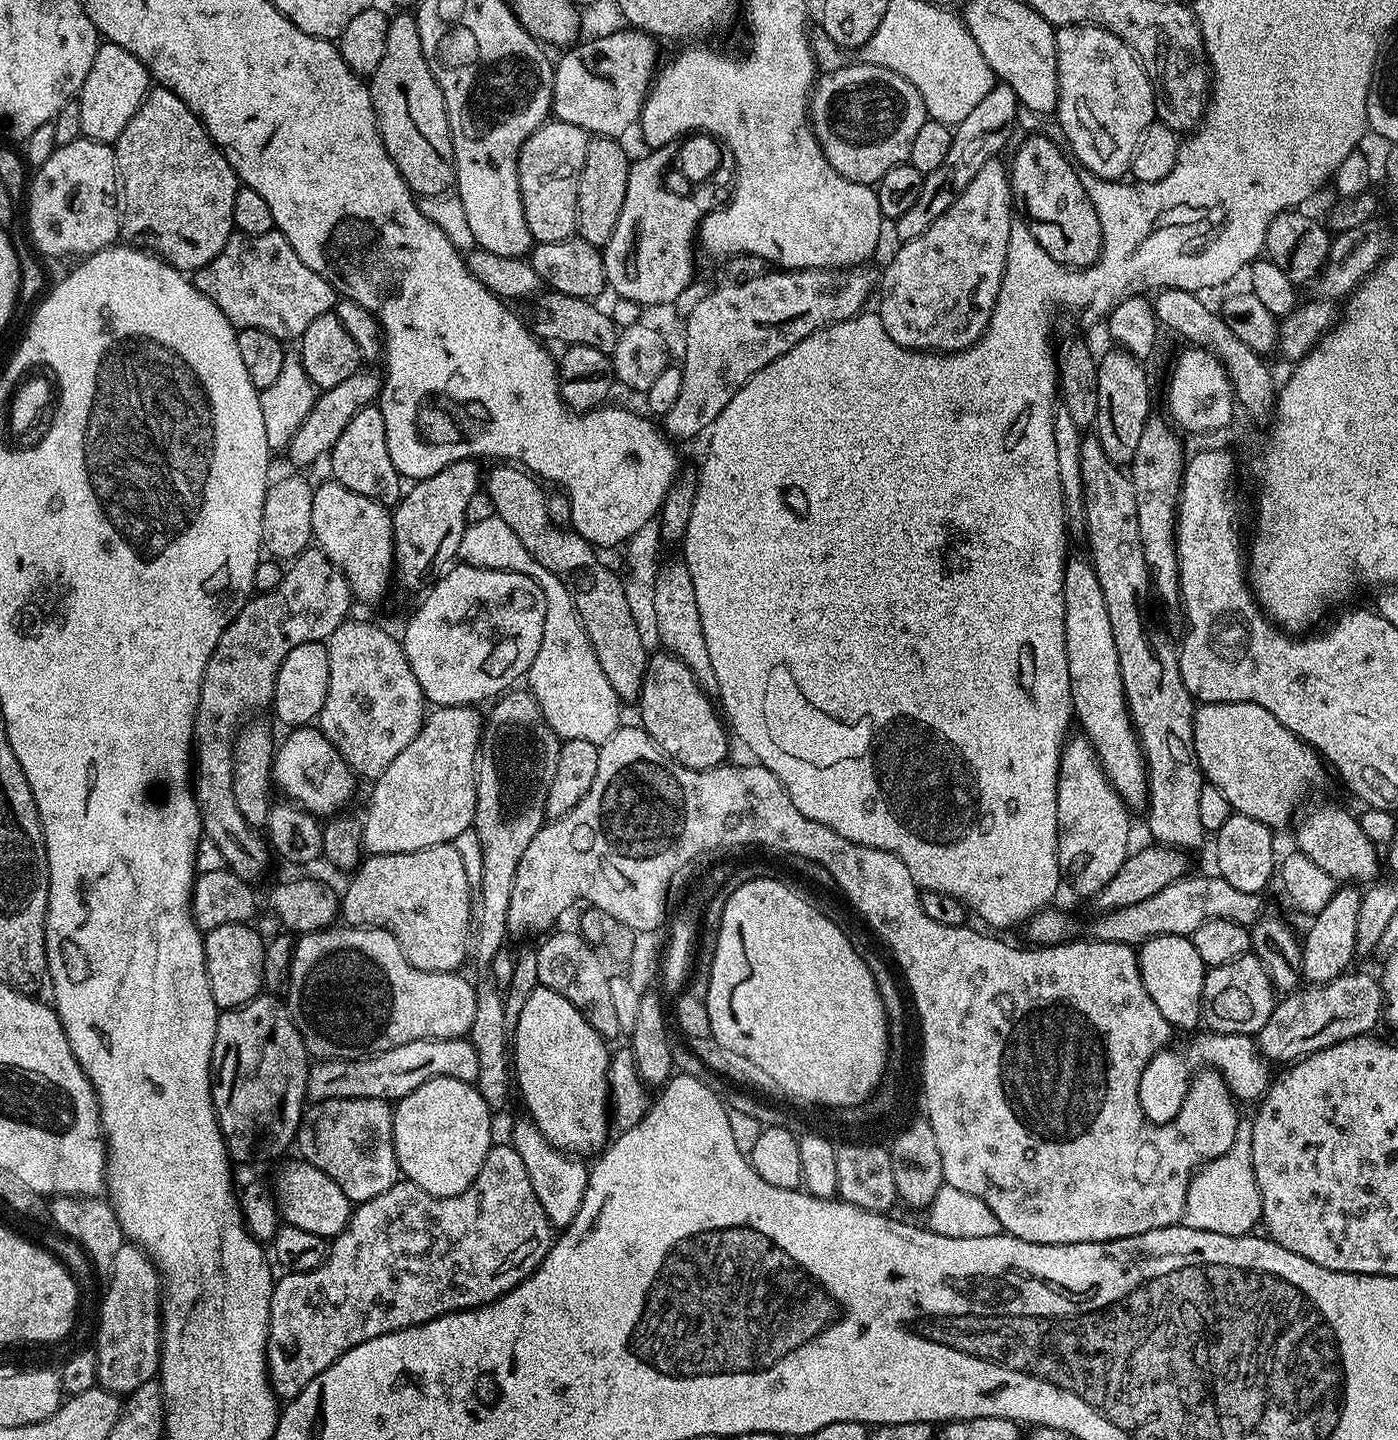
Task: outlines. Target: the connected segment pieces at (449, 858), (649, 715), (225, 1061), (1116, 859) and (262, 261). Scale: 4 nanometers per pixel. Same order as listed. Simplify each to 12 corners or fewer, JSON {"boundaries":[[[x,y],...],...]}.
{"boundaries":[[[453,843],[368,856],[339,915],[418,970],[470,956],[474,891]],[[653,651],[639,727],[699,772],[729,759],[713,697],[671,652]],[[272,994],[219,1013],[212,1105],[237,1165],[293,1147],[310,1055]],[[1073,735],[1056,787],[1058,862],[1080,896],[1130,854],[1130,809]],[[233,231],[192,285],[295,341],[338,293],[278,231]]]}

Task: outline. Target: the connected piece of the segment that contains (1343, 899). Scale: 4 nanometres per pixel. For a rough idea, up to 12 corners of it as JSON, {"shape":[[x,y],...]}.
{"shape":[[1340,886],[1302,936],[1309,985],[1353,966],[1361,889]]}

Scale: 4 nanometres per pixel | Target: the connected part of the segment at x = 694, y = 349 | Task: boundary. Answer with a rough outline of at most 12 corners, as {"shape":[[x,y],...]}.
{"shape":[[863,267],[773,270],[688,311],[673,441],[762,366],[865,311]]}

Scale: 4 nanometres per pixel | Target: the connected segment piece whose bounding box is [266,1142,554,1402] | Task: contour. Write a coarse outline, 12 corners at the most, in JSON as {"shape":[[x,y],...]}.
{"shape":[[511,1143],[432,1196],[356,1204],[273,1283],[268,1380],[480,1308],[554,1229]]}

